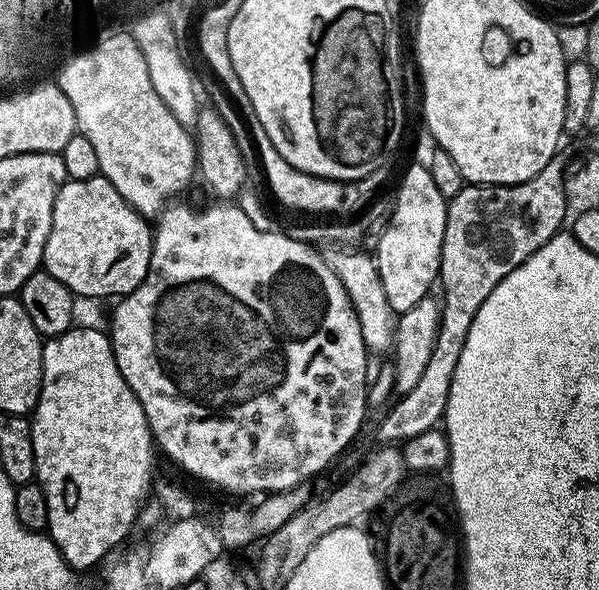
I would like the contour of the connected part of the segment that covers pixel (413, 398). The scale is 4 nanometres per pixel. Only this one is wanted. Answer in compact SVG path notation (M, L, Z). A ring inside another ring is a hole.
M557 150L538 175L522 184L470 183L448 201L438 278L444 291L444 301L442 297L434 351L416 388L399 396L398 403L385 412L387 415L378 429L381 442L403 443L435 428L443 420L454 368L461 358L466 335L479 307L510 271L516 270L538 247L544 246L562 229L566 210L566 167L570 158L569 152L565 151Z

